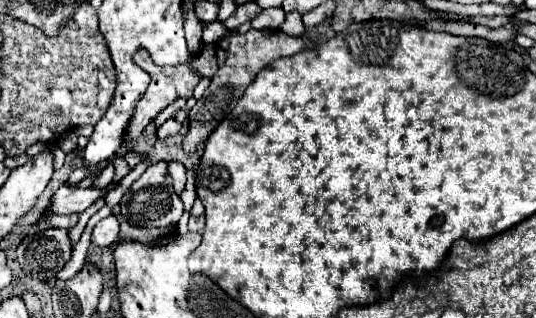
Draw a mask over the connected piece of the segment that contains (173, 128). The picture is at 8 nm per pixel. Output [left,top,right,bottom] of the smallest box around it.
[159,118,181,140]

